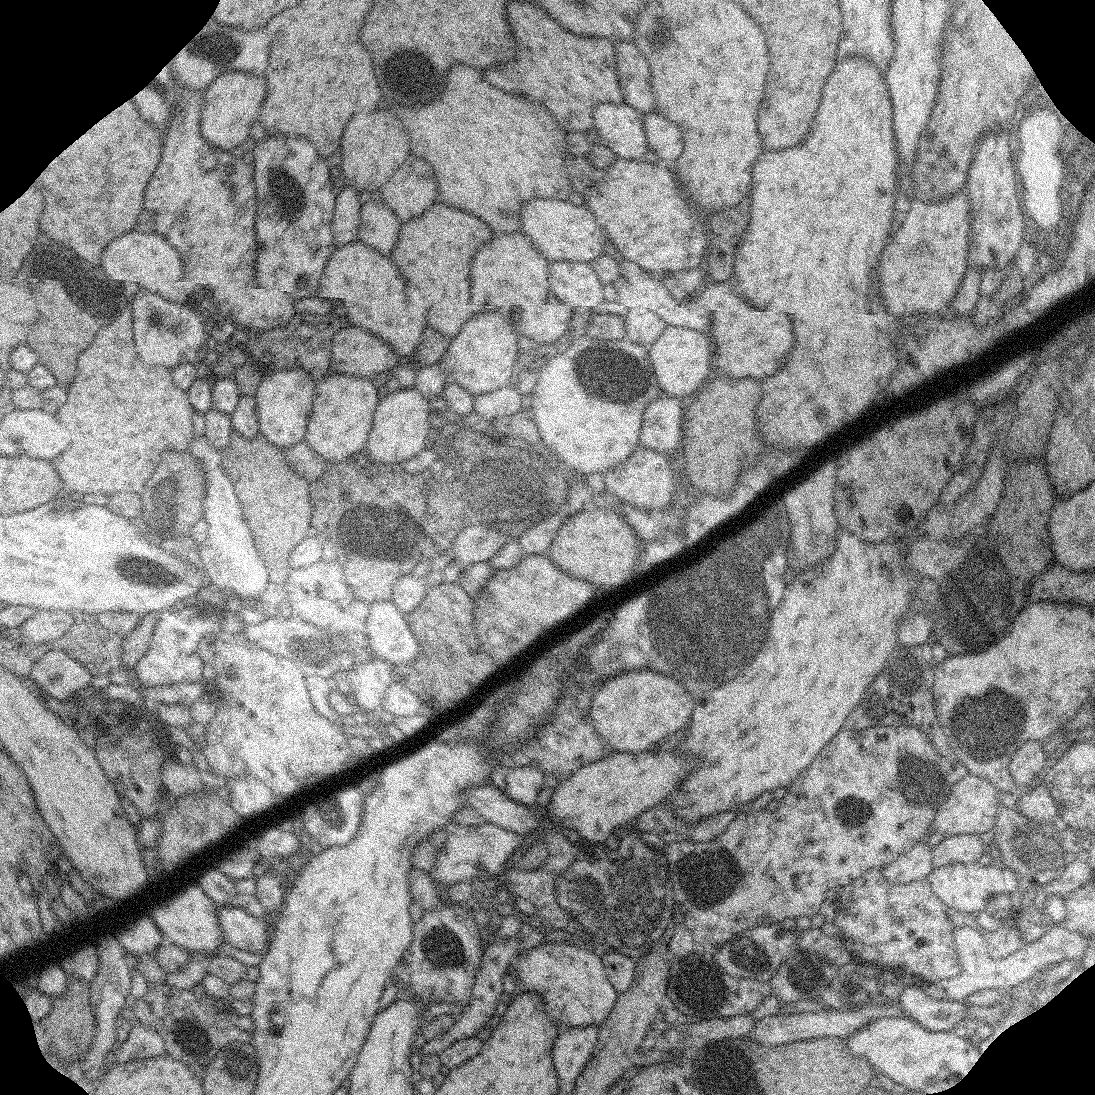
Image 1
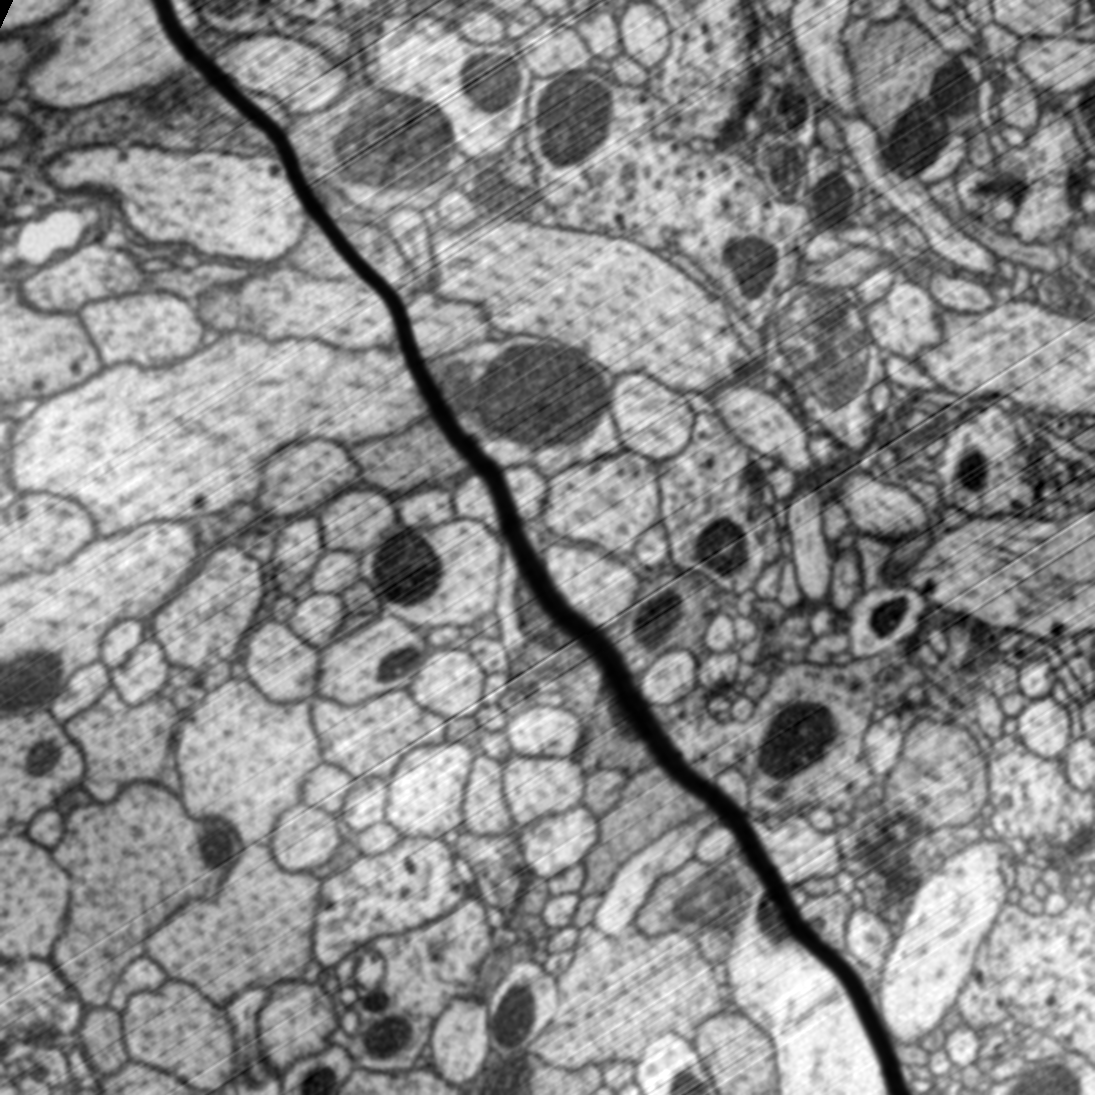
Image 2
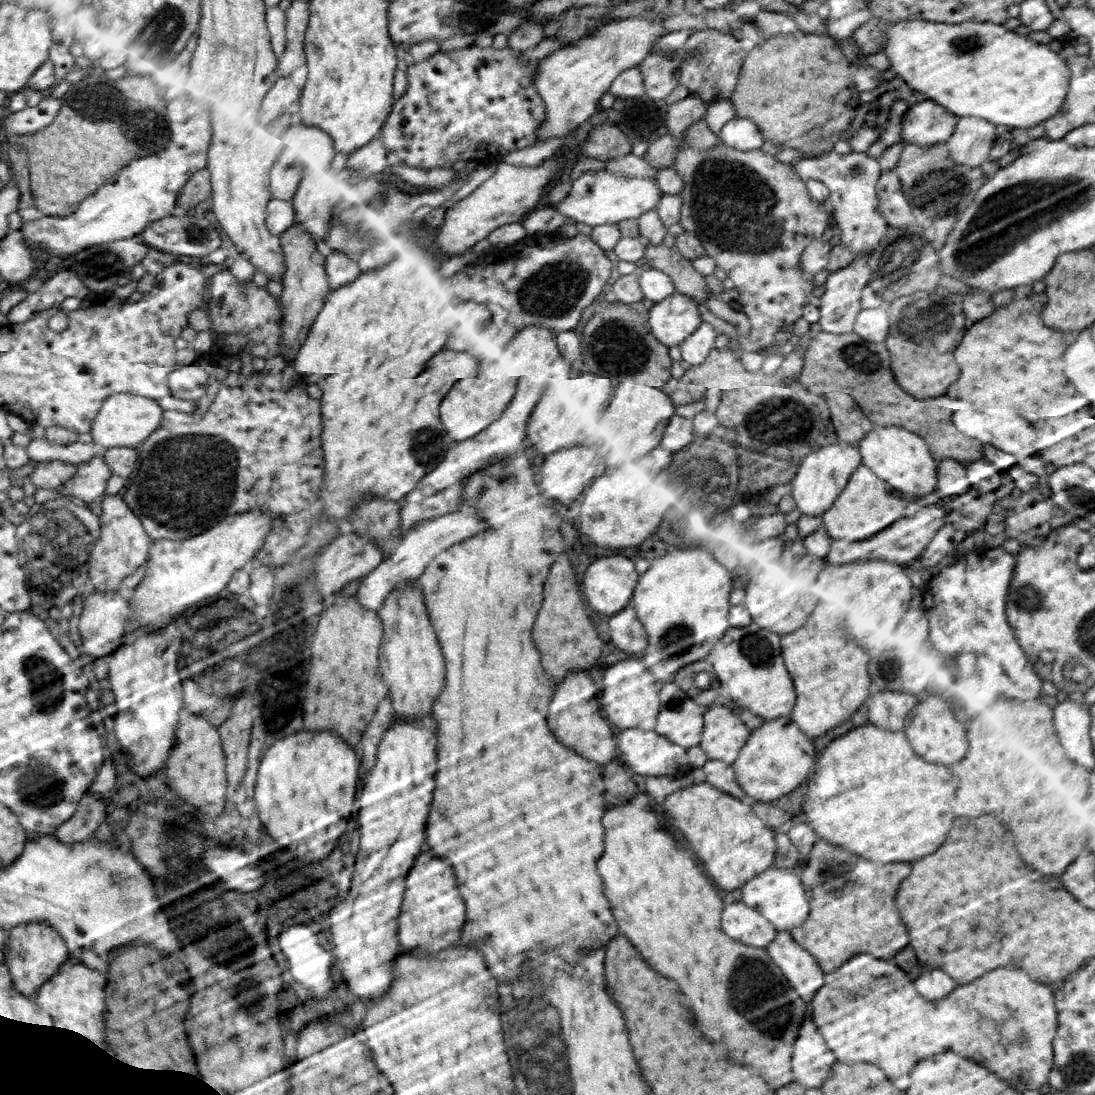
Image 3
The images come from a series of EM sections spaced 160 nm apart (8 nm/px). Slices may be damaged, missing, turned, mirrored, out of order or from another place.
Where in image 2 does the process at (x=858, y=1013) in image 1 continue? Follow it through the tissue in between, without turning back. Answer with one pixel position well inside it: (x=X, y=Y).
(x=910, y=199)

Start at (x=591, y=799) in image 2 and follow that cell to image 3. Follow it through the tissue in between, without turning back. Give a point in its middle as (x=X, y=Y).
(x=850, y=425)

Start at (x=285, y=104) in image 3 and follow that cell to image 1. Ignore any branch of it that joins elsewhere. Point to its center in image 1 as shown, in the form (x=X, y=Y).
(x=571, y=1050)

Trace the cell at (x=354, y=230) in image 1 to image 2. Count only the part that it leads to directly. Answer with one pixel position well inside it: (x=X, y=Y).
(x=379, y=838)

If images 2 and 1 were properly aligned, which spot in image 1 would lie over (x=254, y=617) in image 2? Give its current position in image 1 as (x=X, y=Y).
(x=607, y=242)

